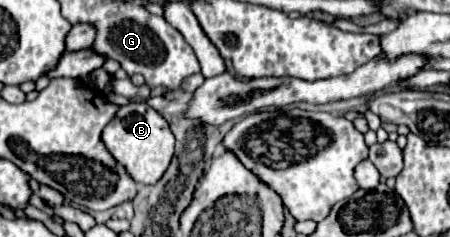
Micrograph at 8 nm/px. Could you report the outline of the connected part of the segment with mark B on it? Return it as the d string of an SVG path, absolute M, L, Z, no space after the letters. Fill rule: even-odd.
M126 104L120 108L120 112L114 116L114 120L104 128L102 140L108 148L108 152L126 166L128 174L140 182L140 184L156 184L166 168L170 166L170 160L174 156L174 136L168 126L168 122L150 108L148 104Z

